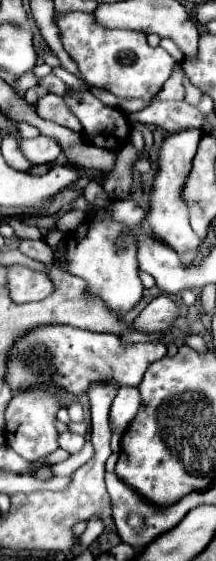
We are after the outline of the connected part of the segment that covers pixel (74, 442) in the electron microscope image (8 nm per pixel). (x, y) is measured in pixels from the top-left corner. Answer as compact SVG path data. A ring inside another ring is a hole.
M61 433L59 435L59 447L61 449L67 449L71 455L73 453L79 453L85 445L85 437L81 435L75 435L75 433Z

